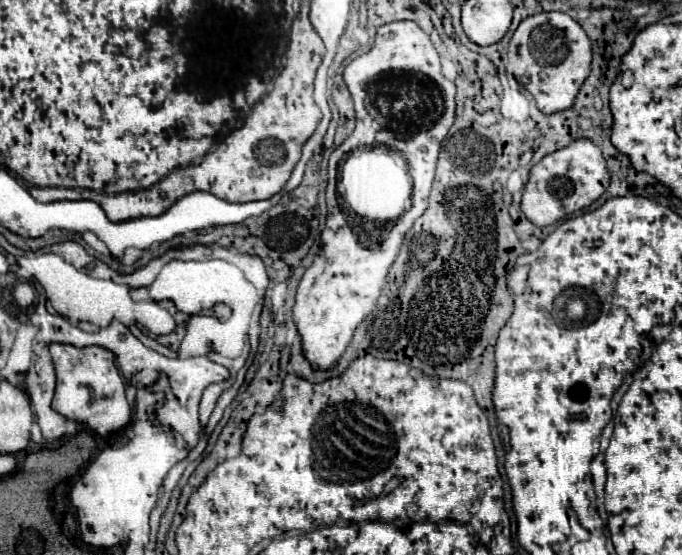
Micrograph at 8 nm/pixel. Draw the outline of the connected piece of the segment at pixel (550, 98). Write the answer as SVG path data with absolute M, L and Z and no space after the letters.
M541 12L527 16L509 42L507 72L523 84L545 114L571 108L581 84L589 76L591 42L585 30L563 12Z

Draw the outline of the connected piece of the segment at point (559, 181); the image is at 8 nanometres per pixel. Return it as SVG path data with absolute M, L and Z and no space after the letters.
M577 138L569 146L541 158L525 184L521 210L535 226L549 226L557 220L591 206L609 186L609 170L601 150L589 138Z

